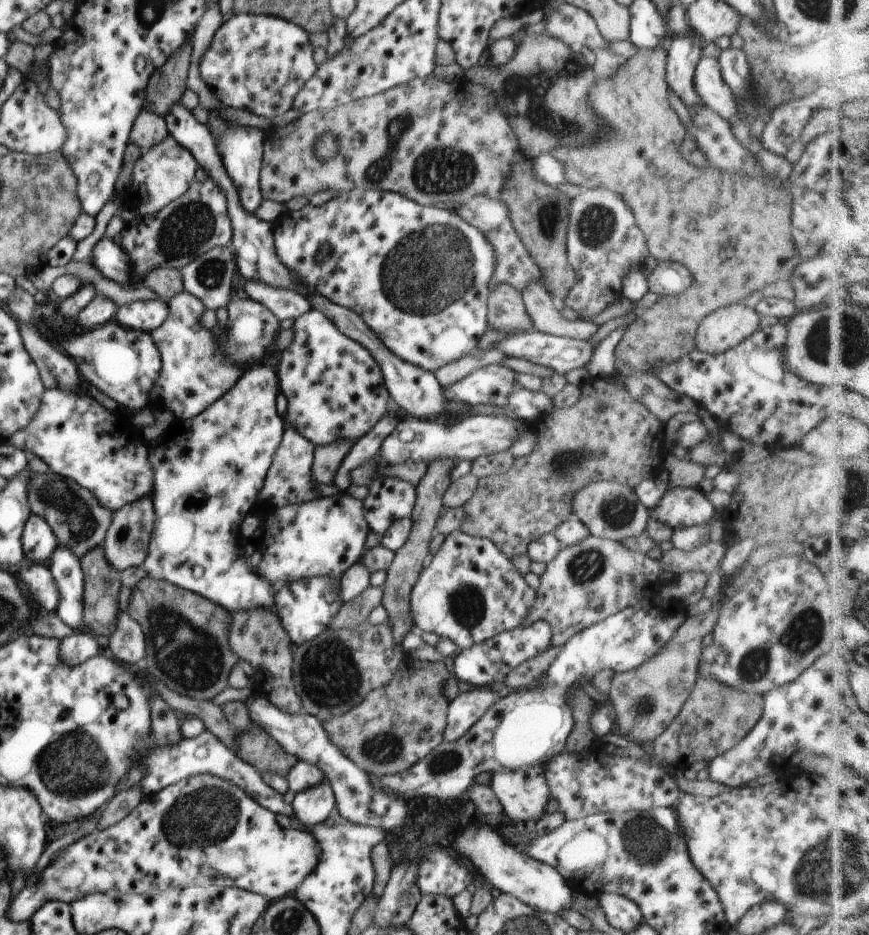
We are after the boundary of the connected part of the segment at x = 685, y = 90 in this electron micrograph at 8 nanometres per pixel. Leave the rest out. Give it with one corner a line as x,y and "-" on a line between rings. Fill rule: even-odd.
695,32
692,39
687,36
671,38
667,49
667,85
690,109
703,104
694,86
695,68
702,56
702,42

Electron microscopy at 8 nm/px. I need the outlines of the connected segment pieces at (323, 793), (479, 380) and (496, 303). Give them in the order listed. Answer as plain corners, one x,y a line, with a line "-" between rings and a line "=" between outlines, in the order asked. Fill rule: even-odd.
327,780
311,789
299,792
291,803
293,816
306,829
322,824
331,816
335,806
336,799
=
500,363
483,366
444,389
445,400
463,405
503,406
518,385
518,373
=
508,283
497,284
489,291
487,319
490,327
504,334
534,329
522,293

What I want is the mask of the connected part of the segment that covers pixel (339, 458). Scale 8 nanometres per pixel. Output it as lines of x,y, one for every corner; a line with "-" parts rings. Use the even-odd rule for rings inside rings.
336,441
318,445
313,452
311,471
313,478
320,484
333,484
336,473
346,455
350,452
351,441

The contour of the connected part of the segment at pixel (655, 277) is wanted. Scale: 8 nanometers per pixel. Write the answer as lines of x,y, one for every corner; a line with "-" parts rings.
658,262
656,268
647,277
649,290
660,296
680,294
688,288
690,274
682,264

